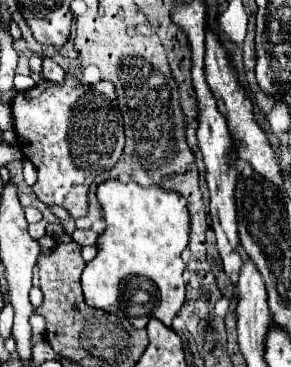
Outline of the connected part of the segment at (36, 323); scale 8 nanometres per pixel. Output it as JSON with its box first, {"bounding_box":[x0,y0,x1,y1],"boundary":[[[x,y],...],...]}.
{"bounding_box":[30,314,46,344],"boundary":[[[34,314],[30,318],[30,326],[32,326],[32,332],[34,332],[34,338],[32,338],[32,344],[34,344],[34,342],[42,340],[44,334],[46,334],[46,318],[40,316],[40,314]]]}

